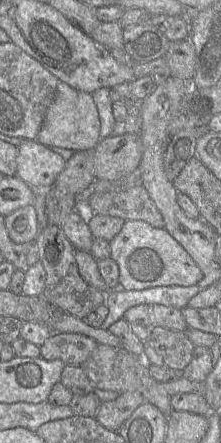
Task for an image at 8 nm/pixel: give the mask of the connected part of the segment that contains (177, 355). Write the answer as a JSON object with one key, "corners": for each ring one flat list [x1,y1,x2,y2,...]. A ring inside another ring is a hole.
{"corners":[[163,326,150,328,149,337,144,342,144,352,145,345,153,347,165,365,176,371,183,371,190,363,195,347,184,331]]}

